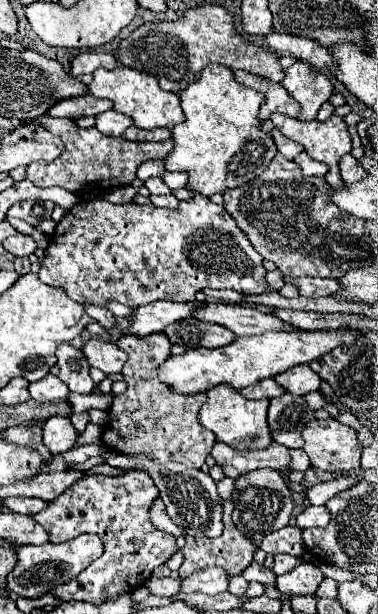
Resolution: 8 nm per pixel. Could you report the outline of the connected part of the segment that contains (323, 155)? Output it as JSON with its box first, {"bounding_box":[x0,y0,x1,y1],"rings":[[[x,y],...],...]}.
{"bounding_box":[270,115,352,187],"rings":[[[270,115],[270,121],[272,121],[274,125],[278,125],[280,131],[282,131],[286,137],[302,143],[304,149],[306,149],[306,153],[308,153],[312,159],[322,161],[322,163],[326,163],[326,165],[330,167],[328,173],[326,173],[326,181],[328,181],[332,187],[344,187],[344,181],[342,181],[342,177],[340,177],[340,171],[338,171],[338,163],[340,163],[342,155],[348,155],[348,153],[352,151],[352,139],[350,139],[350,133],[348,133],[348,125],[344,123],[342,117],[332,115],[332,117],[330,117],[328,121],[324,121],[324,123],[320,123],[320,121],[302,123],[300,119],[294,119],[294,117],[288,117],[288,115]]]}

